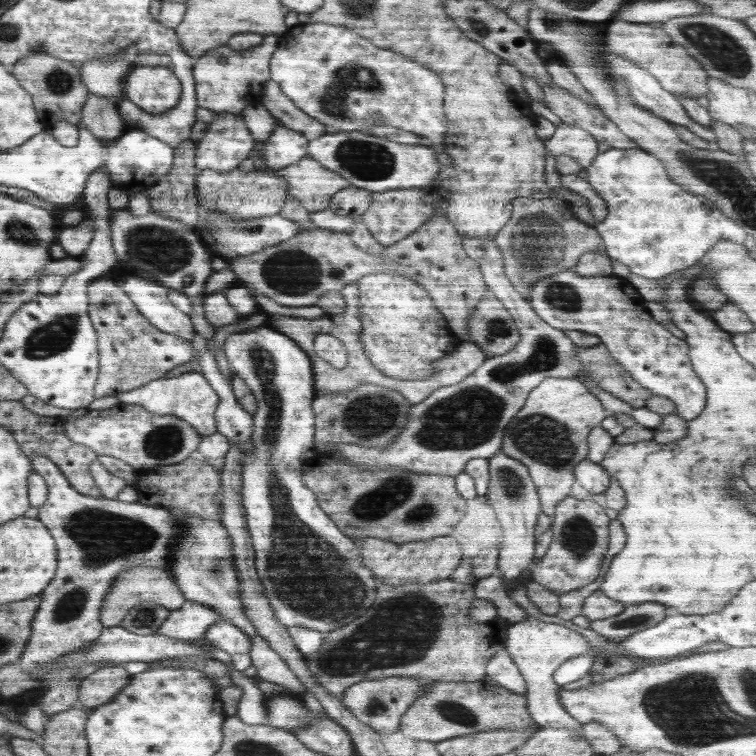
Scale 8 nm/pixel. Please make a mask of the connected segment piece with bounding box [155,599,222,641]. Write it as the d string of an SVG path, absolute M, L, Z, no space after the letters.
M185 599L184 604L170 611L170 616L162 622L155 634L184 640L204 637L206 628L222 621L222 615L206 603Z

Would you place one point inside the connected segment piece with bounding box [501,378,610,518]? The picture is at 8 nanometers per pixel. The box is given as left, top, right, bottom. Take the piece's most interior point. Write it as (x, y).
(549, 434)

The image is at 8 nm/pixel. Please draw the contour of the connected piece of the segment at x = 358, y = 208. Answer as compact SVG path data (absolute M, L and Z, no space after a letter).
M350 185L332 195L329 209L338 216L360 218L370 207L370 201L372 201L370 195L368 190Z

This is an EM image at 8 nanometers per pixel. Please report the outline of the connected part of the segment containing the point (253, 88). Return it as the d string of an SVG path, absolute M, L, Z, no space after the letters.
M269 33L263 37L261 46L248 48L246 51L234 50L225 45L212 48L204 56L197 58L192 74L195 80L195 96L200 108L216 113L240 114L246 106L260 101L264 84L270 80L270 59L278 47L279 40L277 33Z

